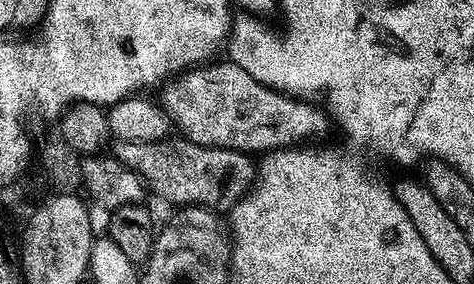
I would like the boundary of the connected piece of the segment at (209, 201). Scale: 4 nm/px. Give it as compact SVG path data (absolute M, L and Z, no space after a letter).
M169 135L163 141L130 143L113 140L111 156L134 171L160 197L173 201L176 207L203 207L209 211L231 210L232 206L252 188L258 175L253 158L237 149L206 147L187 141L179 135Z

